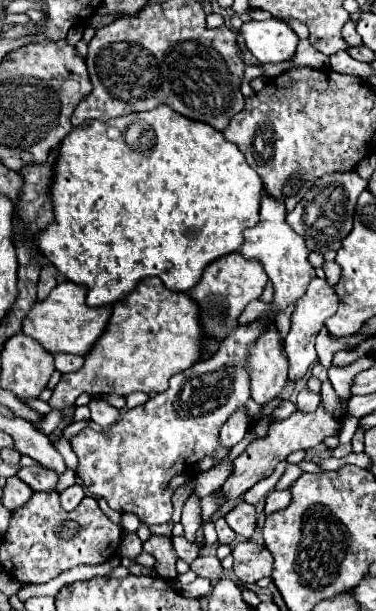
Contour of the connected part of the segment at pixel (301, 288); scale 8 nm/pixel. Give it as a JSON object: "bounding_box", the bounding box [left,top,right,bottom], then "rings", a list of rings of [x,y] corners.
{"bounding_box":[241,193,315,313],"rings":[[[263,193],[261,219],[255,227],[243,231],[243,239],[245,239],[243,247],[241,247],[243,257],[253,257],[253,259],[261,261],[269,281],[273,283],[273,289],[275,289],[275,295],[271,301],[273,311],[281,313],[289,305],[295,305],[307,293],[307,287],[309,287],[311,279],[315,277],[315,269],[307,261],[309,249],[305,247],[303,237],[299,237],[285,221],[285,205],[275,199],[269,199]]]}

